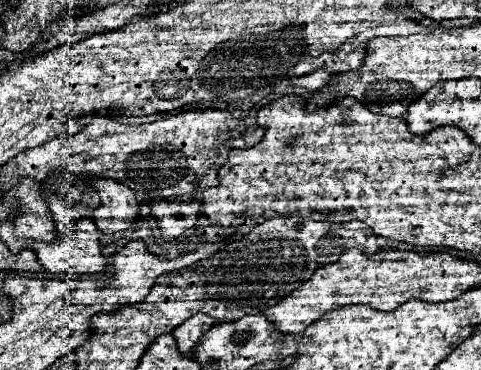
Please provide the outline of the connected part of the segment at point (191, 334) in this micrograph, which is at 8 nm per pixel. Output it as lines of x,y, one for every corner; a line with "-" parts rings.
195,314
185,324
177,326
177,330
173,330
173,336
177,338
177,348
183,354
191,354
193,346
199,342
199,338
203,336
203,332
207,332
215,322
217,320
213,320
207,314

